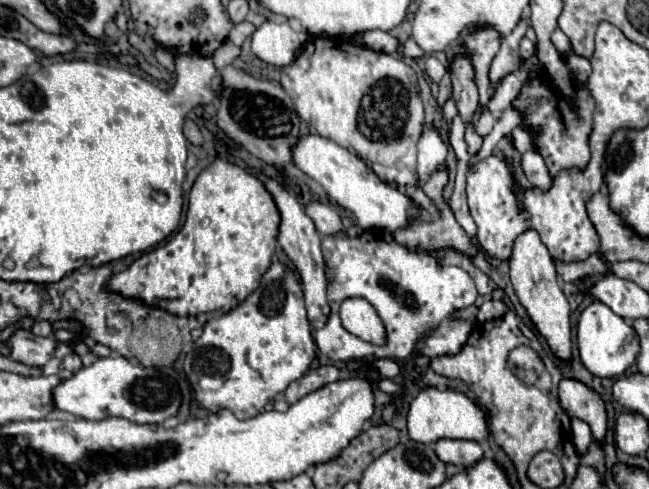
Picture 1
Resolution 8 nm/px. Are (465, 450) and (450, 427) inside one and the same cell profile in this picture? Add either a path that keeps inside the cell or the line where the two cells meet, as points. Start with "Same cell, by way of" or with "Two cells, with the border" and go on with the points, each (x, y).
Two cells, with the border (433, 444), (437, 442), (437, 440), (441, 440), (441, 438), (472, 440), (479, 443)

